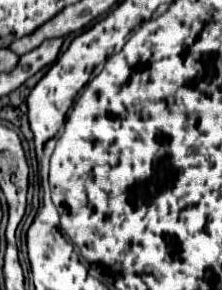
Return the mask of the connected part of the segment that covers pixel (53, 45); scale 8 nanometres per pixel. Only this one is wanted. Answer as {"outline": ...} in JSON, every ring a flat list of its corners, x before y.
{"outline":[[49,39,49,41,41,43,41,47,33,49,33,51,27,53,27,55,37,55,37,57,39,57,39,55,53,55,53,61,55,61,55,57,59,55,61,45,63,45,63,39]]}

